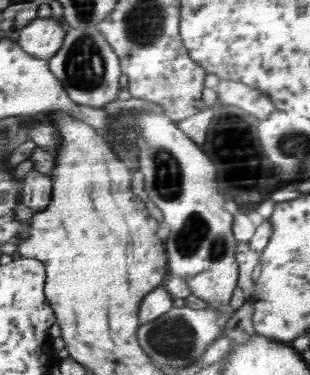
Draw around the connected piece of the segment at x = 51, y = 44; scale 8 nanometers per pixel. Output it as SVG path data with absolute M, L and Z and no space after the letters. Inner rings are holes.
M37 17L20 30L17 43L24 52L36 58L48 60L60 50L64 37L66 37L66 32L60 22L52 17Z

